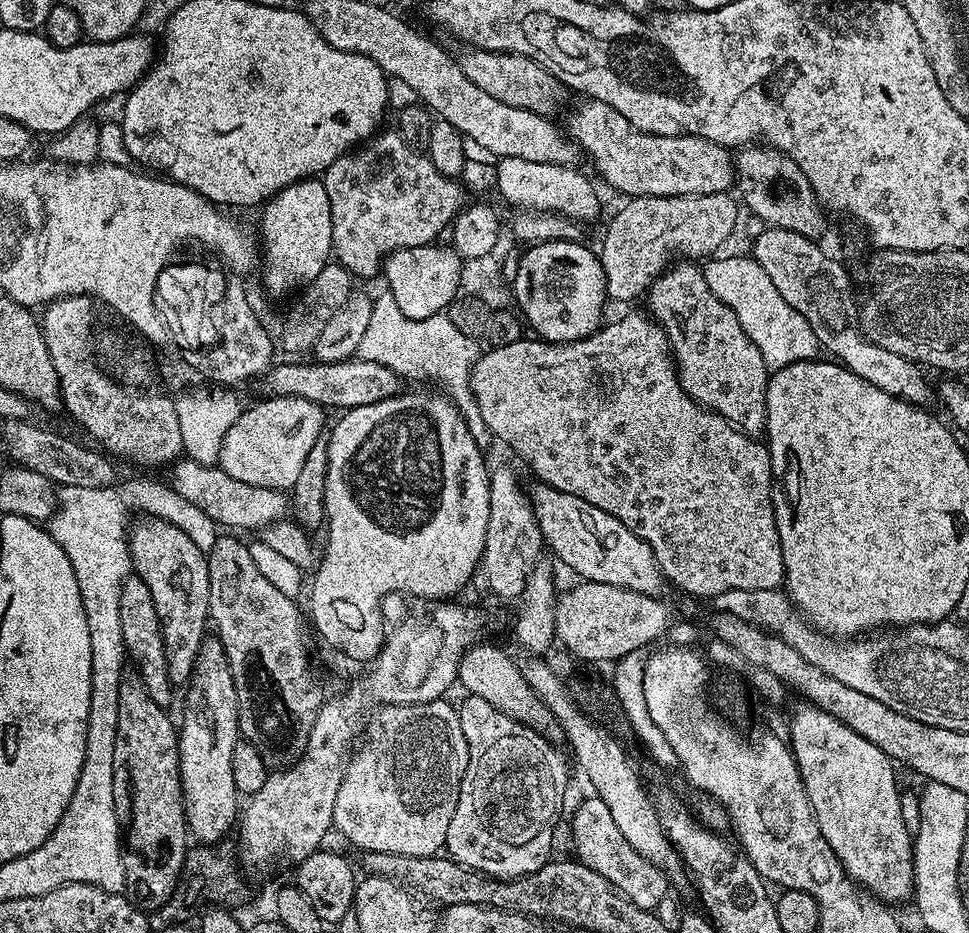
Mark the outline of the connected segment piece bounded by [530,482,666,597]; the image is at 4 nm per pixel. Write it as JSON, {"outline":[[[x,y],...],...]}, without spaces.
{"outline":[[[536,482],[533,485],[530,488],[532,509],[547,551],[552,551],[557,561],[560,559],[583,581],[622,586],[647,596],[659,597],[663,593],[660,591],[666,587],[666,581],[654,558],[653,548],[614,518],[614,514],[606,514],[606,510],[598,510],[598,506],[590,506],[590,502],[548,484]]]}

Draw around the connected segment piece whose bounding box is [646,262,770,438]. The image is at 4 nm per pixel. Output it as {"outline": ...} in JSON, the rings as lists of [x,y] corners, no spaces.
{"outline":[[[696,262],[673,263],[649,286],[647,300],[652,319],[670,330],[670,351],[688,397],[717,412],[747,436],[759,437],[768,423],[766,390],[770,370],[762,362],[758,346],[742,330],[742,322],[734,318],[734,310],[706,286],[703,267]]]}

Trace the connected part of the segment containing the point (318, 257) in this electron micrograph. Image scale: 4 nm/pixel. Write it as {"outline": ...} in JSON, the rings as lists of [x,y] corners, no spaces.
{"outline":[[[309,178],[286,186],[277,196],[263,205],[264,217],[260,220],[258,240],[262,245],[262,272],[264,268],[264,288],[272,296],[284,296],[308,287],[308,283],[330,263],[332,256],[332,223],[330,222],[330,198],[326,198],[323,179]]]}

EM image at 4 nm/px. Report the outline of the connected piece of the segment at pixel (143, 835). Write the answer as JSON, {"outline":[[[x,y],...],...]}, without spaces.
{"outline":[[[125,671],[118,690],[118,730],[114,742],[114,806],[122,833],[124,892],[137,908],[151,914],[174,894],[190,847],[188,817],[184,814],[184,787],[180,781],[180,737],[169,713],[146,691],[139,672]]]}

